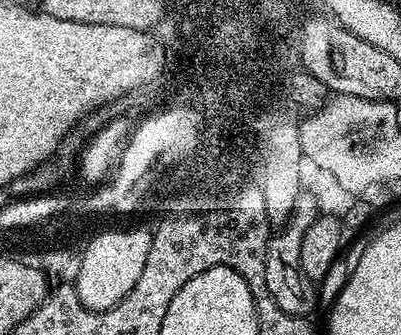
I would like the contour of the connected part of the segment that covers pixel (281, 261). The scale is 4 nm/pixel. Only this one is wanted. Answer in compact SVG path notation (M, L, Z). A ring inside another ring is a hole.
M301 193L293 209L291 218L284 226L273 233L266 248L266 288L270 288L270 296L274 296L274 304L282 308L282 312L290 312L294 316L311 315L311 310L316 306L317 283L302 272L302 236L306 236L306 228L314 224L318 216L316 202L308 195Z

